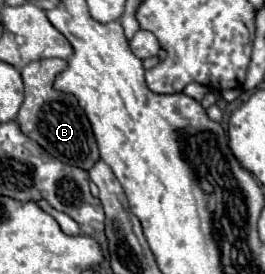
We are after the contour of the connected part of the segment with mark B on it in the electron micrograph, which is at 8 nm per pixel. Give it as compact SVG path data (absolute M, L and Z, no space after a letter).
M42 59L42 61L28 63L20 71L22 79L24 79L26 97L18 111L16 121L20 123L22 133L28 135L30 139L34 139L44 151L48 151L56 159L62 159L64 163L90 171L90 167L94 167L94 163L100 161L98 143L94 139L86 113L78 105L78 99L74 99L74 95L70 95L70 93L54 89L54 79L64 69L66 69L64 59Z

